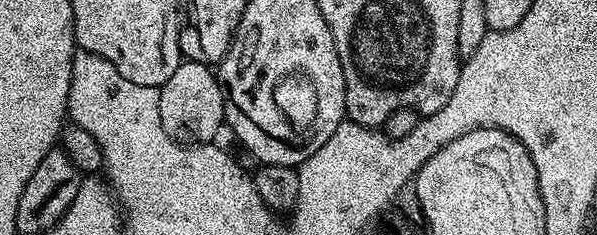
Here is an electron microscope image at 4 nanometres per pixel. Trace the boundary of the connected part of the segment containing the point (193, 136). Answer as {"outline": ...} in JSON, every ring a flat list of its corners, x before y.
{"outline":[[184,60,159,90,161,126,170,139,182,145,203,145,215,139,213,137,225,123,225,102,217,75,207,63]]}

